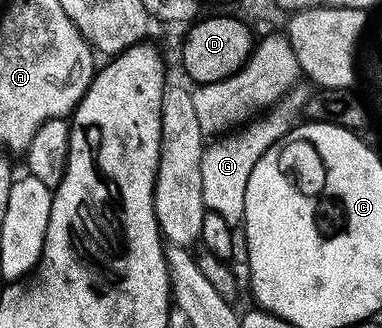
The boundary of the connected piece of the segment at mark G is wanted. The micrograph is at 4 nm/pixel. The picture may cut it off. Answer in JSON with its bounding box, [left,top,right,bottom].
[202,82,310,225]

